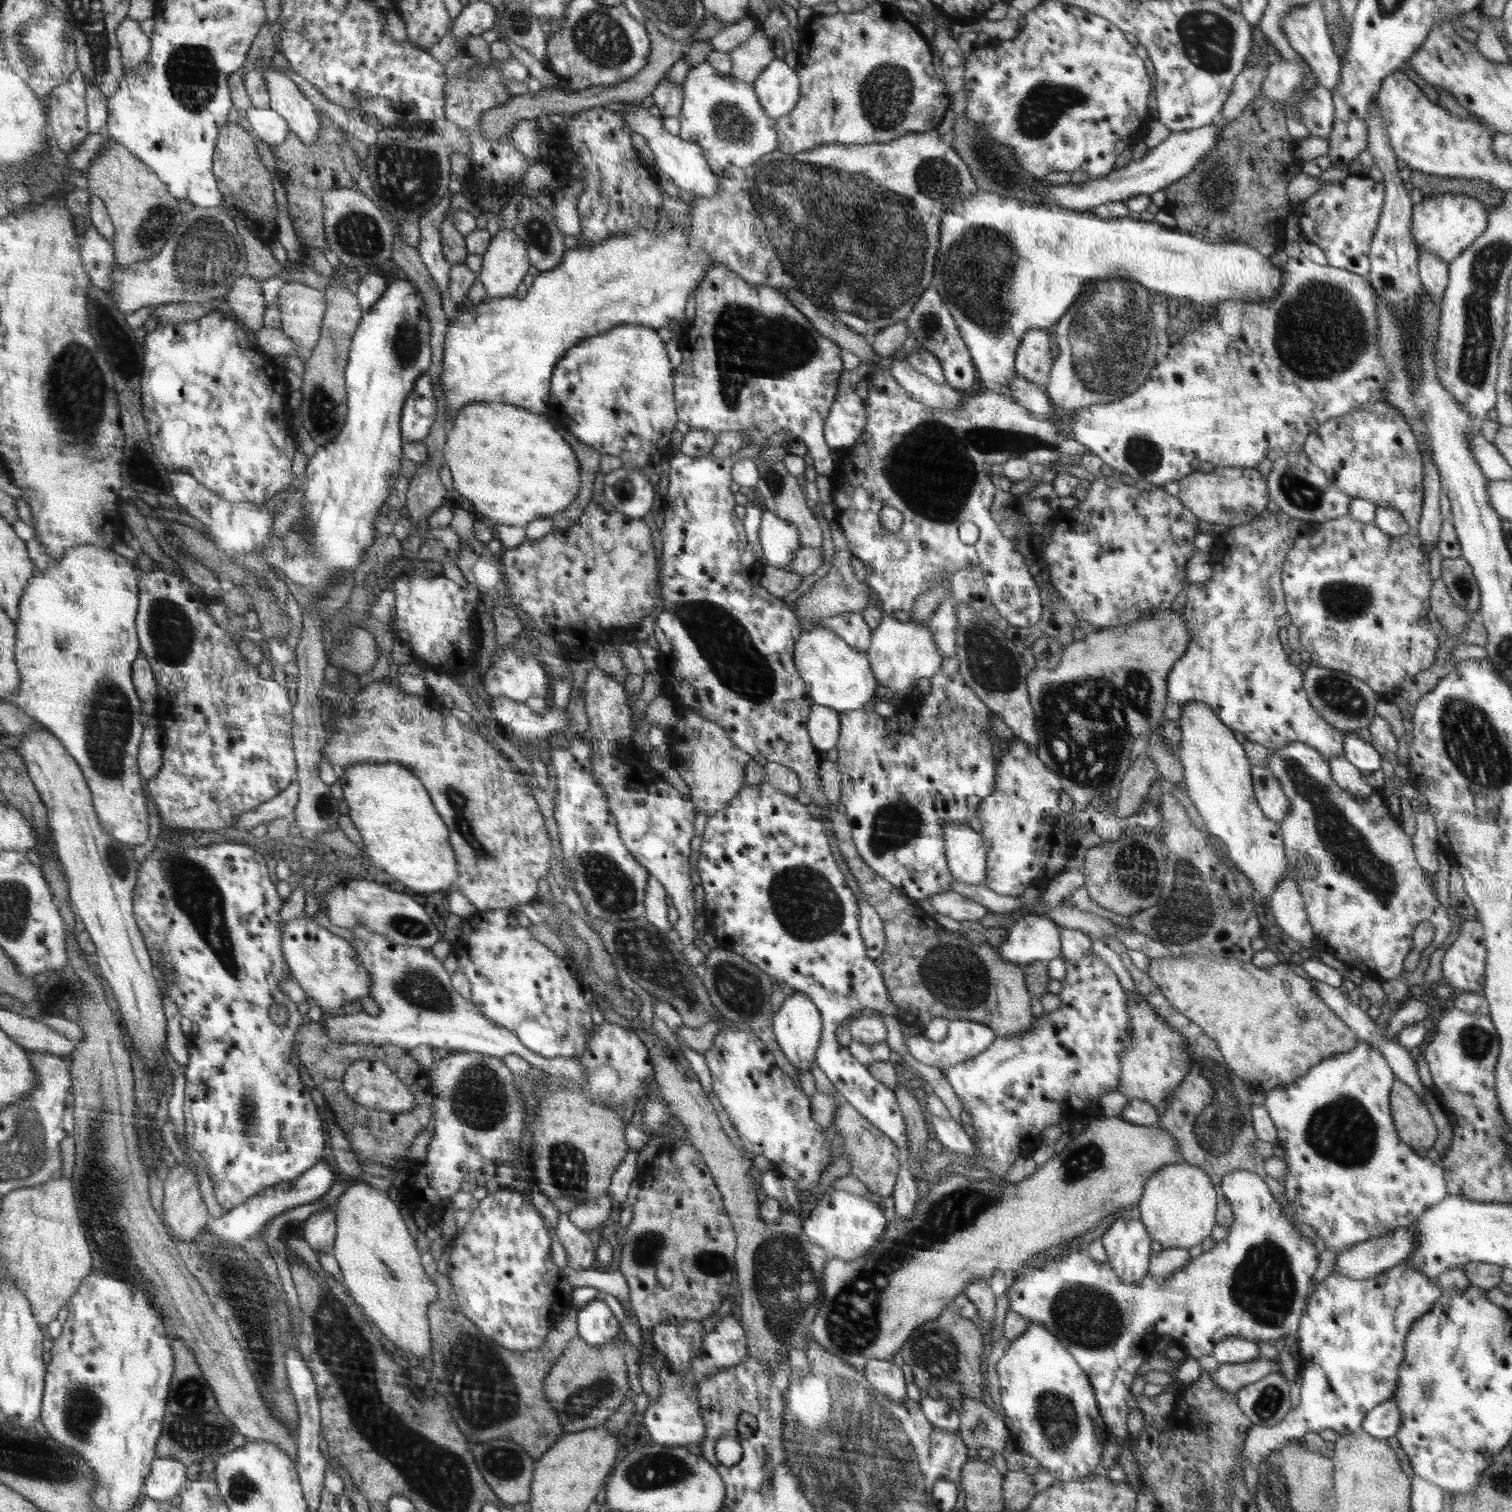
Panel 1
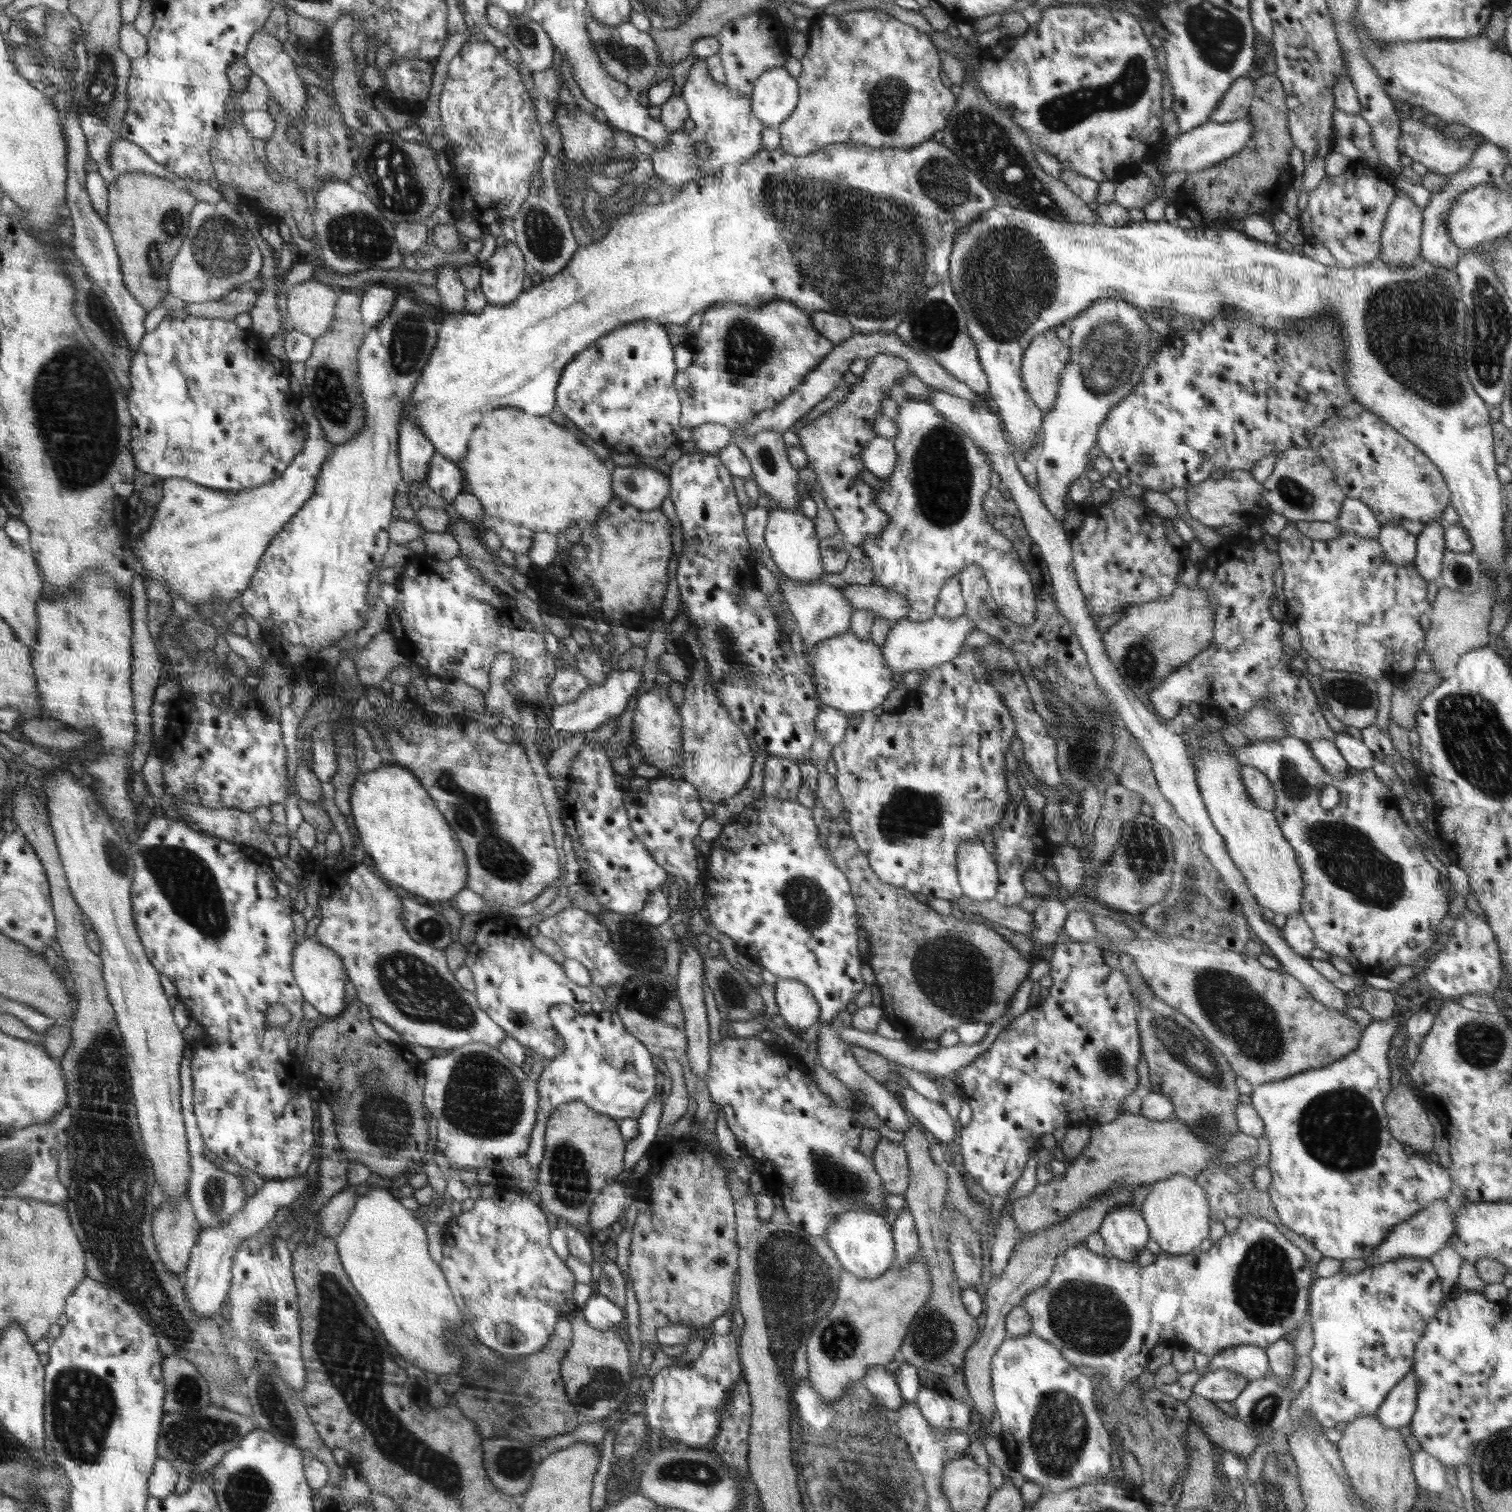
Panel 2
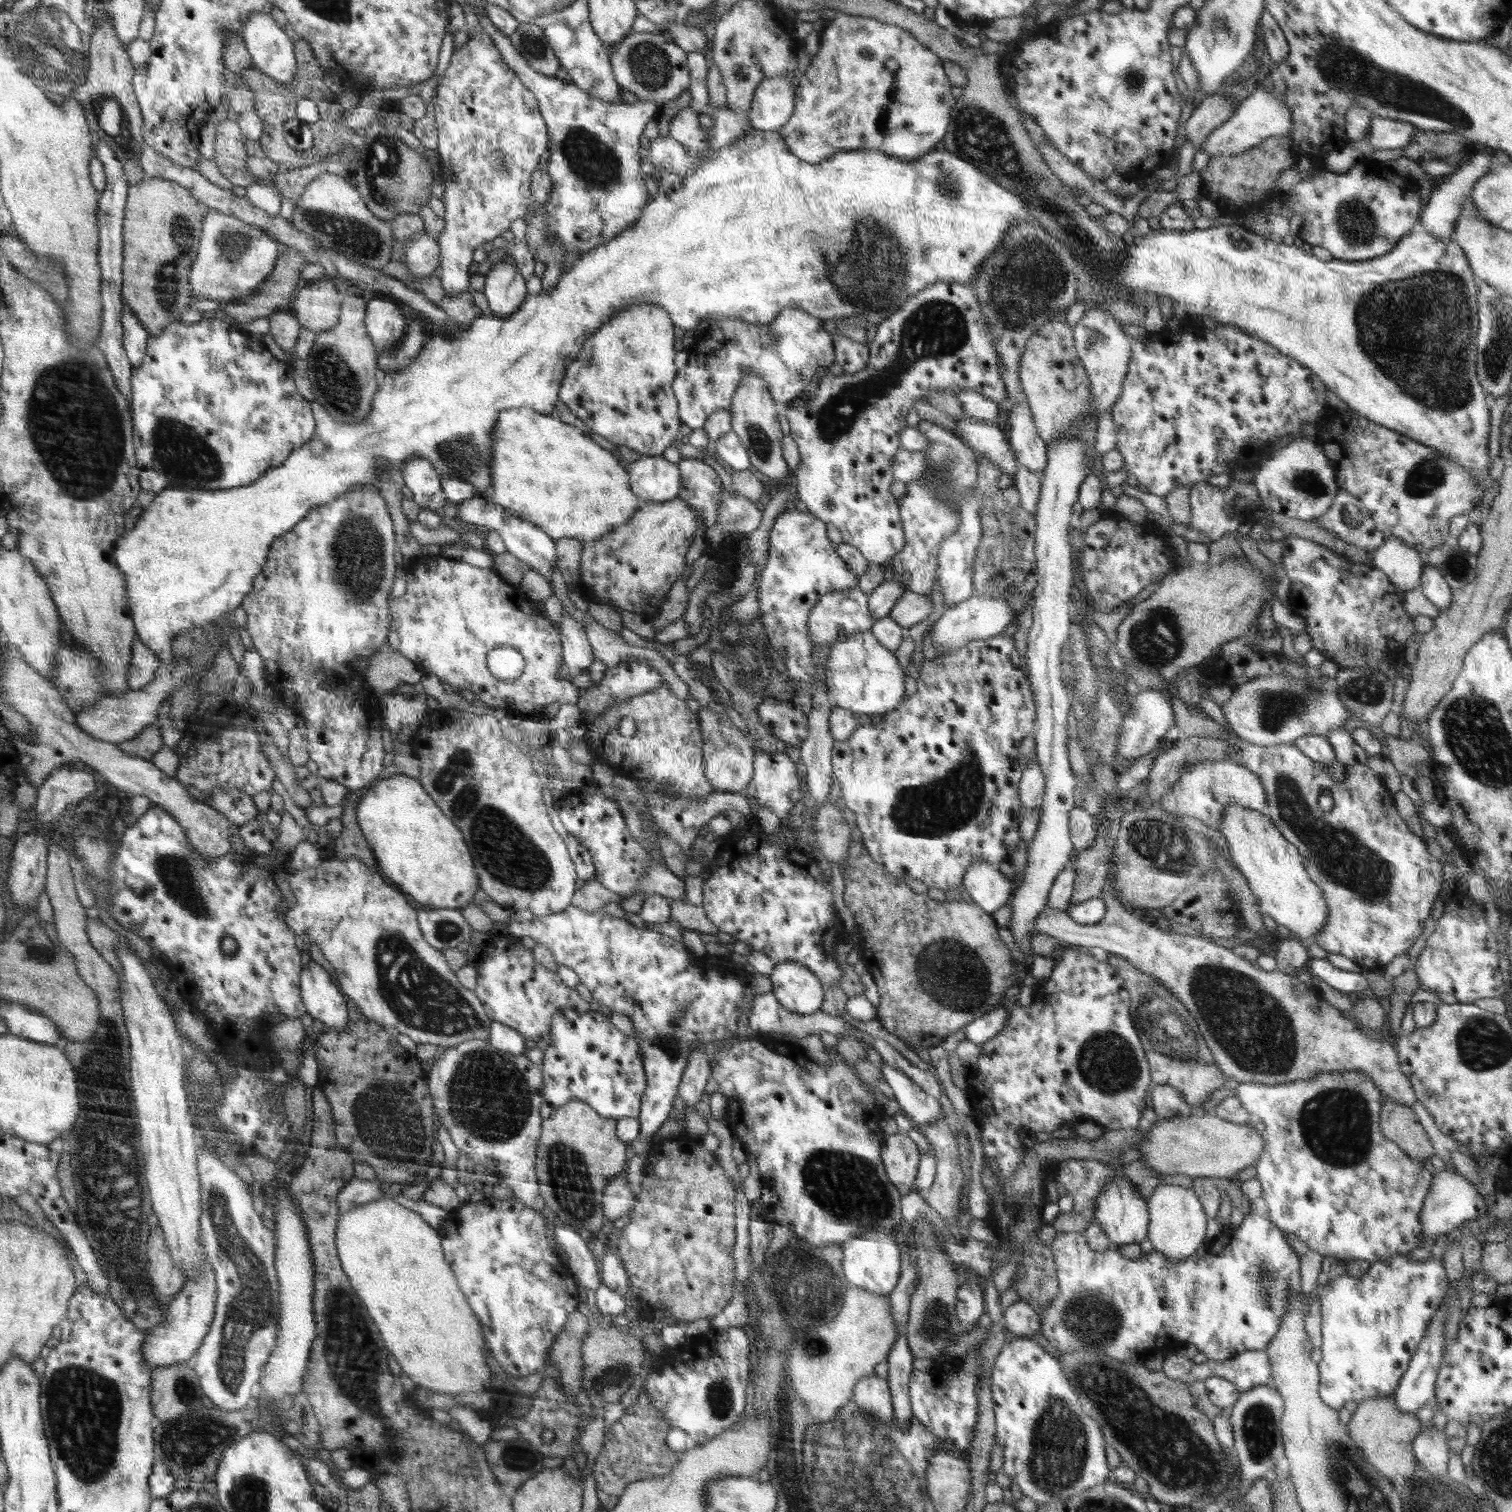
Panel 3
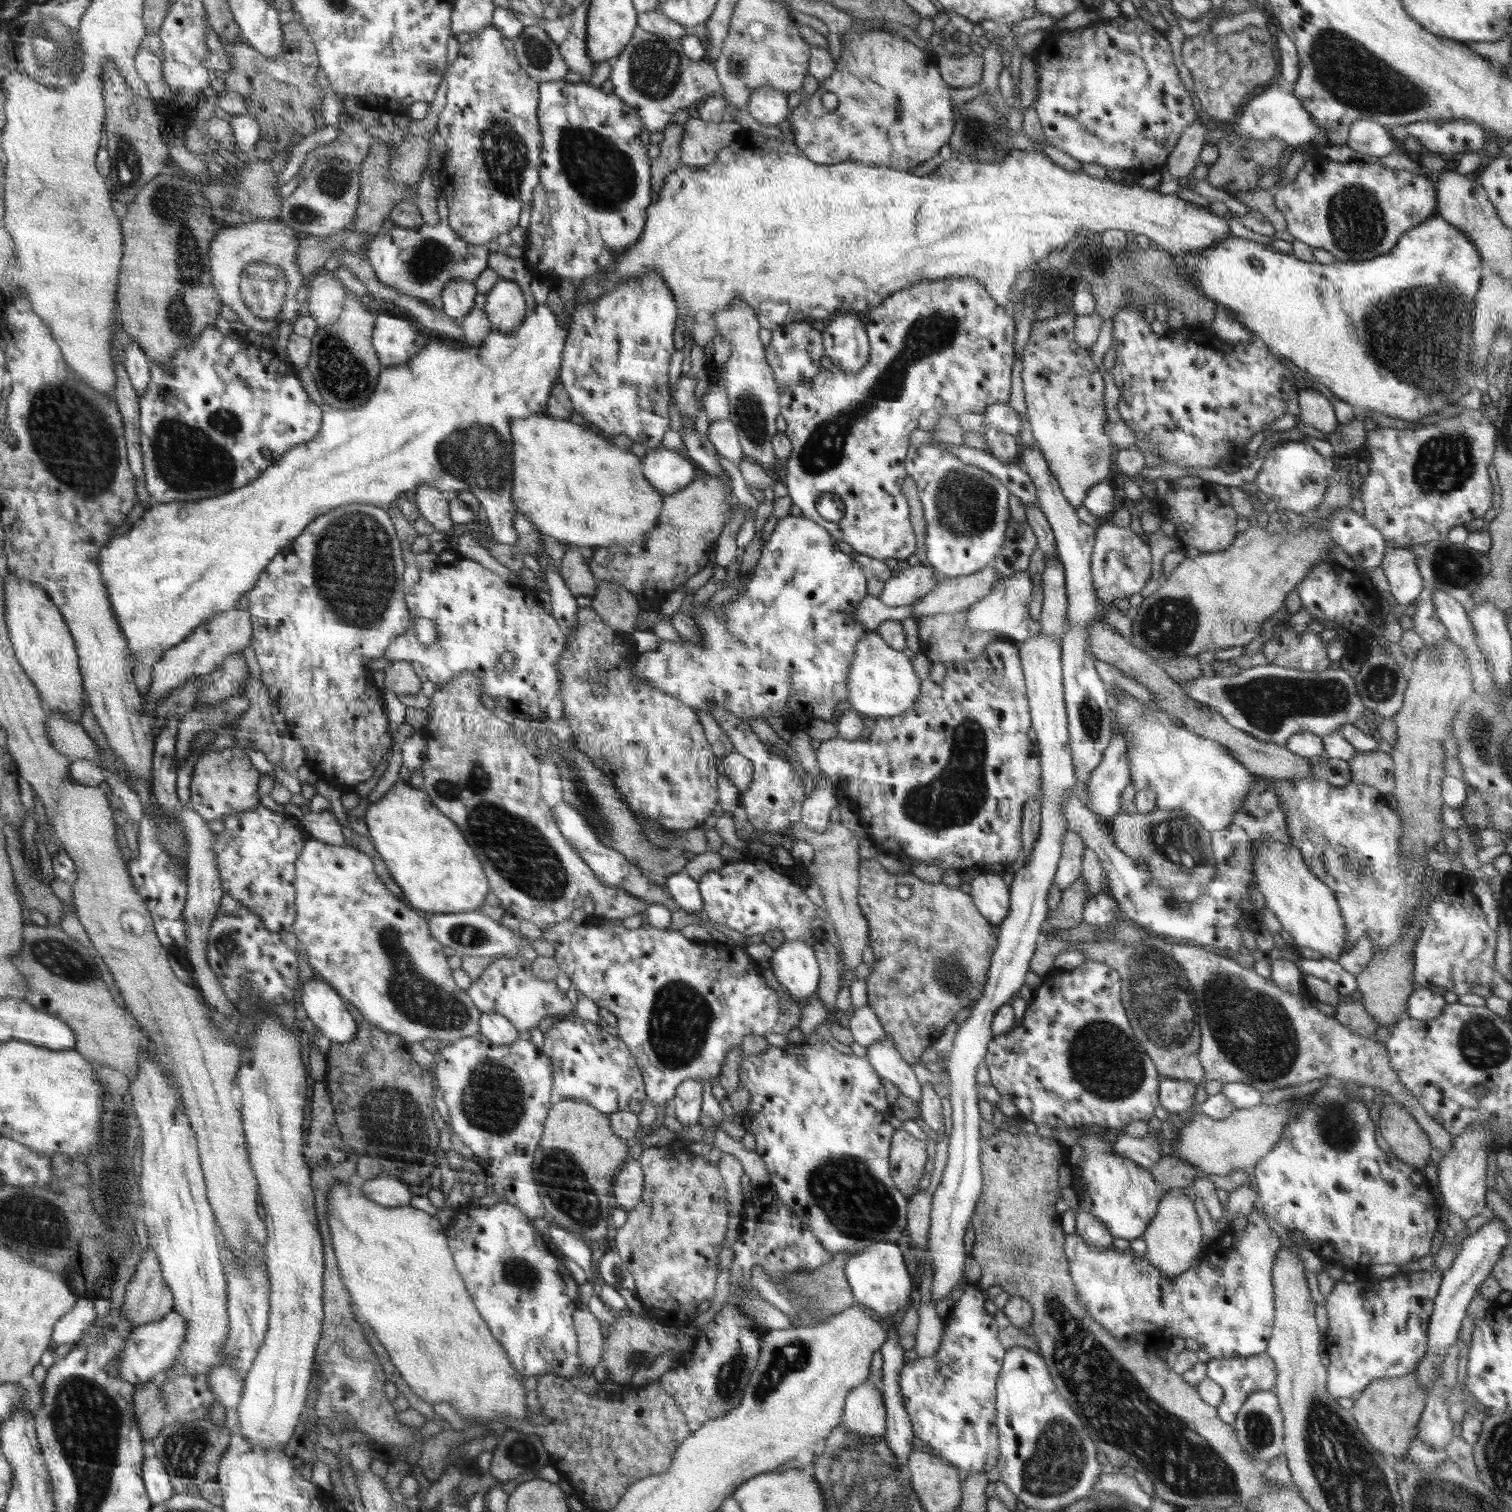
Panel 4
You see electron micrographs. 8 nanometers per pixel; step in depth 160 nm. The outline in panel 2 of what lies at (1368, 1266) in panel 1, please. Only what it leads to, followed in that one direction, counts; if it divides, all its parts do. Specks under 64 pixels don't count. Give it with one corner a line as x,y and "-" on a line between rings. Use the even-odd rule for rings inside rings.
1450,1197
1441,1198
1424,1210
1417,1212
1406,1222
1395,1226
1391,1233
1388,1234
1387,1239
1377,1246
1375,1253
1372,1253
1371,1257
1365,1260
1367,1264
1380,1264
1381,1262
1388,1262
1401,1257
1429,1259
1432,1254
1436,1254
1438,1250
1445,1246
1454,1228
1453,1222
1455,1220
1453,1220
1453,1209
1450,1207
1450,1202

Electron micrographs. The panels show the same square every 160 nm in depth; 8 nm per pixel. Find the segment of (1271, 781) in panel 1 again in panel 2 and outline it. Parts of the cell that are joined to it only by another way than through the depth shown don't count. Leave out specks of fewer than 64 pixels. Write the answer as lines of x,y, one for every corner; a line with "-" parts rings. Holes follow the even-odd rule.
1253,766
1241,767
1241,782
1244,783
1252,802
1264,810
1274,811
1276,794
1269,778

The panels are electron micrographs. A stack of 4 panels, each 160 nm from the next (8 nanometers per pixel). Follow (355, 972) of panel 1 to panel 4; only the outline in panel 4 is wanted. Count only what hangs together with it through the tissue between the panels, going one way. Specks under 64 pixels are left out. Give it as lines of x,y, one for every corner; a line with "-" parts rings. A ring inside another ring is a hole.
320,976
305,983
301,999
308,1020
326,1039
340,1044
355,1041
359,1024
346,1009
347,1001

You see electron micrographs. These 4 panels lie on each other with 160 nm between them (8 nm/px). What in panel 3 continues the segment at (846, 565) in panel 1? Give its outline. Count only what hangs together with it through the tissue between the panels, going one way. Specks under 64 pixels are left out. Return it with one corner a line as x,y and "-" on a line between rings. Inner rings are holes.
906,591
900,596
900,600
894,603
889,617
906,631
926,619
931,612
932,600
928,601
920,594

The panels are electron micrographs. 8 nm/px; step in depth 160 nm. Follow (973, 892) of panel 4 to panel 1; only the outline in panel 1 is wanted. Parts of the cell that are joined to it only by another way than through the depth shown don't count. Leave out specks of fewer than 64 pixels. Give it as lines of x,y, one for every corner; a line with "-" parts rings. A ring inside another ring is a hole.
946,823
943,826
945,857
950,874
965,885
978,885
986,876
986,849
977,827

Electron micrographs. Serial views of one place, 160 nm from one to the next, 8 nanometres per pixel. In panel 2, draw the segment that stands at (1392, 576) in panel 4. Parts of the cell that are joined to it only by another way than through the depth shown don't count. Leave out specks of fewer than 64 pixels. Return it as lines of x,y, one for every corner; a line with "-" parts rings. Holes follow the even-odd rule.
1384,524
1380,528
1377,542
1386,558
1396,566
1408,566
1415,562
1417,554
1416,536
1396,524

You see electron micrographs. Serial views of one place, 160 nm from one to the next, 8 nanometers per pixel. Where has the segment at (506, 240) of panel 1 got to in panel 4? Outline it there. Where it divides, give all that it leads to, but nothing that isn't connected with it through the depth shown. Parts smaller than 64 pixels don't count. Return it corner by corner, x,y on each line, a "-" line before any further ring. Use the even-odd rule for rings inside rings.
500,278
485,295
486,304
483,310
492,324
492,329
511,333
514,329
523,326
524,321
527,320
524,310
526,302
516,282

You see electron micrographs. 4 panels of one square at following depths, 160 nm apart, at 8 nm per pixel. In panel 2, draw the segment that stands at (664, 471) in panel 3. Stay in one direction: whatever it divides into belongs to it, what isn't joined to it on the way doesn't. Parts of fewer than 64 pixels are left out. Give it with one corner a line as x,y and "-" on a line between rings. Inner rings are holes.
624,466
616,467
614,482
612,482
615,496
619,503
628,503
630,506
641,508
644,511
650,511
660,508
662,501
670,494
670,477
663,473
658,473
647,466

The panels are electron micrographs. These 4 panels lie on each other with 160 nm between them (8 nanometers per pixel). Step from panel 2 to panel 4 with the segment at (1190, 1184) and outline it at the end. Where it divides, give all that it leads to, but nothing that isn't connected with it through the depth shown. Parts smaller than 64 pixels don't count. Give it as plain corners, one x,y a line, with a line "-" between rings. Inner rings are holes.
1168,1190
1159,1200
1156,1214
1144,1231
1142,1238
1147,1244
1145,1257
1155,1266
1164,1276
1176,1278
1184,1274
1190,1268
1191,1262
1197,1257
1202,1244
1202,1229
1193,1201
1188,1197
1185,1190
1174,1194

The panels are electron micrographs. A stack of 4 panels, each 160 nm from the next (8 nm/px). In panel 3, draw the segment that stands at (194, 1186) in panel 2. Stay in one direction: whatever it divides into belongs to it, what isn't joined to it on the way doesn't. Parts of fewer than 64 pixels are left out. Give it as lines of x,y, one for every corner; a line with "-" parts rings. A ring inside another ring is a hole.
207,1148
199,1149
199,1174
204,1174
204,1256
212,1263
215,1270
215,1280
217,1285
217,1297
215,1302
215,1317
210,1325
210,1330
202,1339
201,1345
197,1348
197,1352
191,1362
196,1374
199,1375
199,1383
203,1389
205,1396
210,1398
214,1407
221,1408
225,1411
235,1411
249,1407
252,1398
256,1393
256,1387
262,1377
262,1368
267,1364
271,1357
271,1352
275,1349
276,1337
279,1330
279,1278
278,1271
275,1267
275,1250
278,1247
278,1239
274,1236
272,1230
268,1230
262,1224
260,1214
254,1210
252,1206
252,1196
250,1196
250,1189
247,1184
229,1167
225,1165
220,1158
214,1154
209,1153

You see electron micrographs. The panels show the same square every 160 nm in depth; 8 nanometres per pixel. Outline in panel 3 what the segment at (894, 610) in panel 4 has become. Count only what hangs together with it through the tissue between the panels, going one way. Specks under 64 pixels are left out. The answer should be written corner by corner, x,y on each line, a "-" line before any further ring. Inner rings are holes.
858,588
852,590
840,590
840,592
827,594
814,606
808,622
808,635
815,646
822,646
825,642
835,643
845,637
870,630
875,621
868,612
868,598

